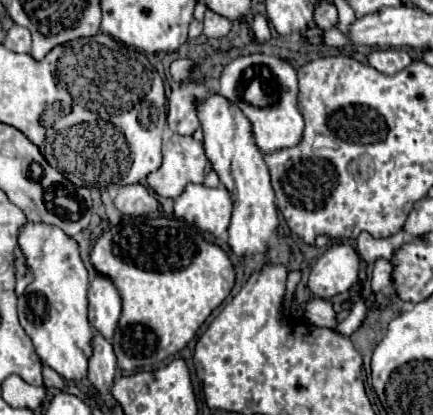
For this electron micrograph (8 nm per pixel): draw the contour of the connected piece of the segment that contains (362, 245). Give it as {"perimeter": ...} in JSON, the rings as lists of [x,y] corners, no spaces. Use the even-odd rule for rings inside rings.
{"perimeter":[[[362,232],[356,238],[356,250],[366,264],[374,264],[378,258],[390,260],[394,256],[394,250],[400,248],[402,242],[404,242],[404,232],[398,232],[396,236],[390,236],[386,240],[376,240],[368,232]]]}

